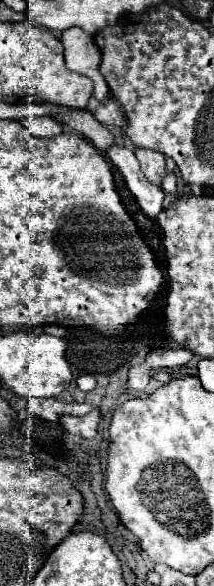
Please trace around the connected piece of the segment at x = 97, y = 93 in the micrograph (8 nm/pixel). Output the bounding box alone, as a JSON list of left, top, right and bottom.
[62,27,108,101]

